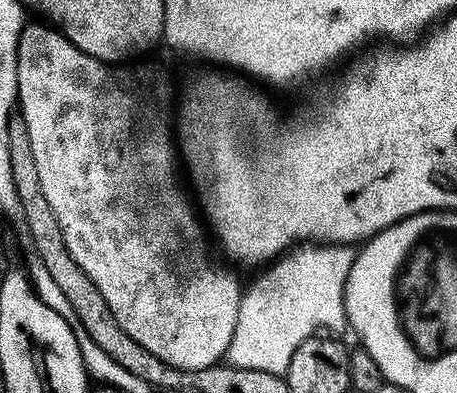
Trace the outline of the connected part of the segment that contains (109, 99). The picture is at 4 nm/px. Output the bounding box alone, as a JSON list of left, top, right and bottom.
[17,24,244,370]

